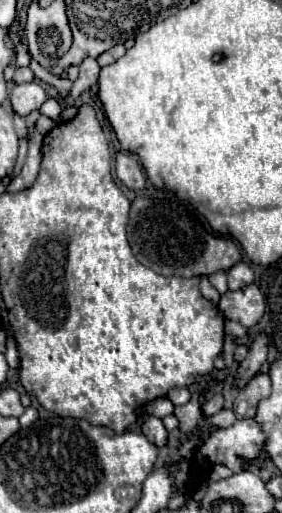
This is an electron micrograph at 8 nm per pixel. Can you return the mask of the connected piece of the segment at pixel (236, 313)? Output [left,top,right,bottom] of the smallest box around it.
[219,285,265,329]

